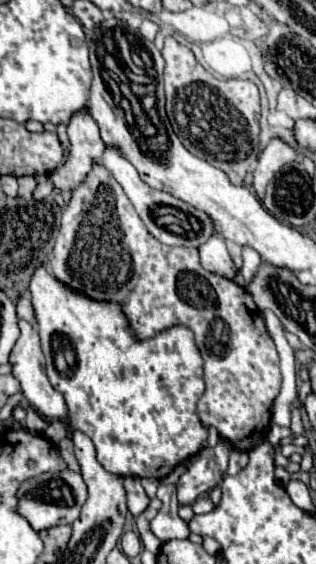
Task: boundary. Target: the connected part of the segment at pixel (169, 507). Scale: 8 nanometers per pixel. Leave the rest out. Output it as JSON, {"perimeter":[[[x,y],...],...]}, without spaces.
{"perimeter":[[[160,484],[158,486],[158,498],[164,502],[164,506],[160,508],[158,516],[150,522],[152,532],[162,540],[168,542],[172,538],[188,538],[190,536],[190,528],[188,522],[184,522],[178,516],[178,498],[176,498],[176,486],[172,484]]]}

